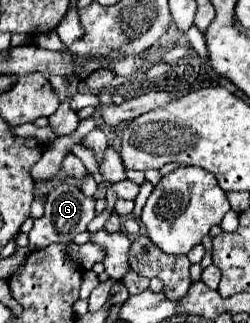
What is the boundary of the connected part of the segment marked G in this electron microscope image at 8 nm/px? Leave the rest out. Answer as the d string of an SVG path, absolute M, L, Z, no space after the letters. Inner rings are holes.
M57 185L49 195L45 203L45 213L41 219L35 219L33 229L29 231L29 249L45 249L51 243L71 243L73 237L81 231L87 231L89 221L95 217L95 197L87 197L81 189L75 189L75 185Z

